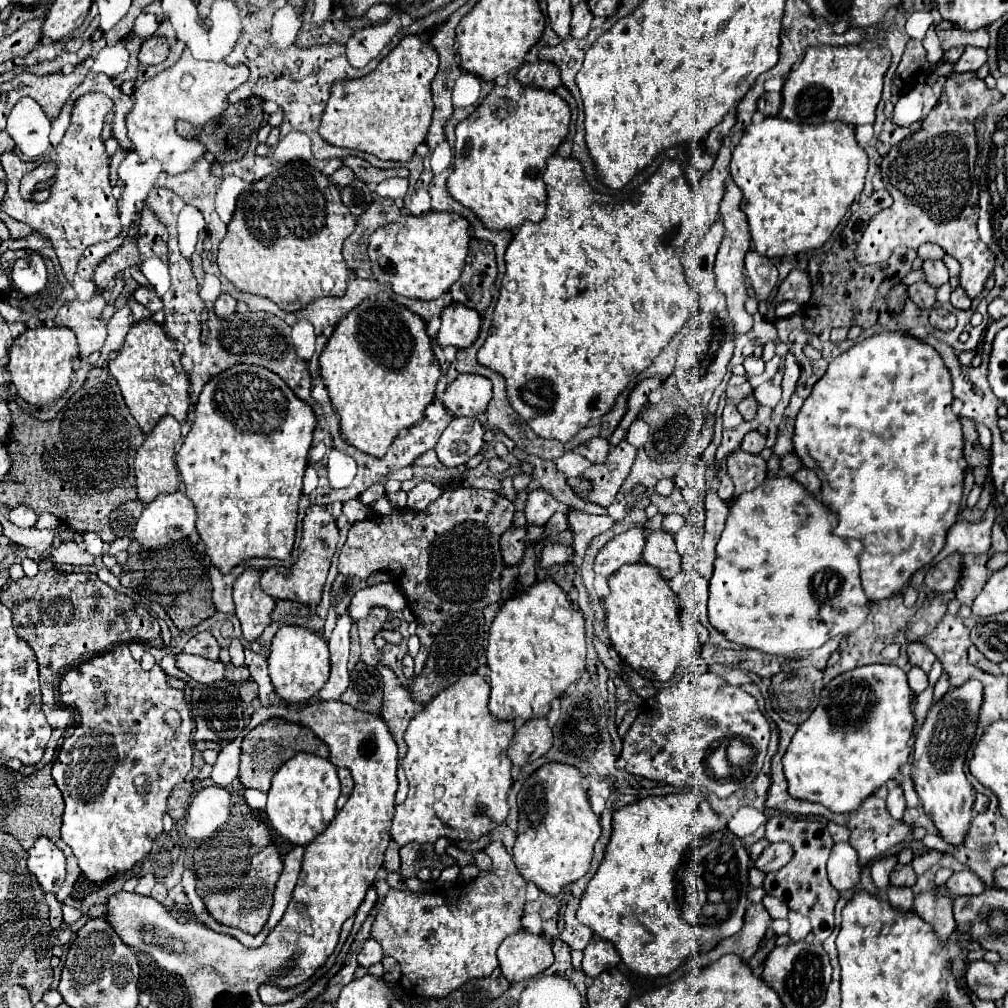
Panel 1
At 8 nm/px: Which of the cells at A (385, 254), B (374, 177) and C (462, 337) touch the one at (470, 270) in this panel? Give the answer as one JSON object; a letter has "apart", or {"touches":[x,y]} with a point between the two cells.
{"A":{"touches":[463,265]},"B":"apart","C":{"touches":[468,306]}}

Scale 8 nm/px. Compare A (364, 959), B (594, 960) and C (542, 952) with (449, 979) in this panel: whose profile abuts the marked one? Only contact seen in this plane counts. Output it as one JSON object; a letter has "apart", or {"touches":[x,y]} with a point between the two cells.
{"A":{"touches":[379,943]},"B":"apart","C":{"touches":[501,943]}}

